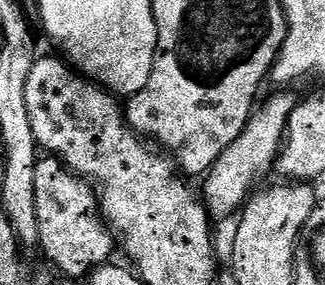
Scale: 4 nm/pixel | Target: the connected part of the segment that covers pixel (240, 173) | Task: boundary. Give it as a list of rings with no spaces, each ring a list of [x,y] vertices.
[[[278,90],[278,93],[263,108],[261,105],[255,111],[246,124],[246,129],[240,134],[240,138],[236,138],[236,142],[228,146],[228,150],[220,156],[205,177],[204,203],[215,217],[230,216],[234,211],[235,215],[255,191],[254,183],[264,179],[269,172],[275,171],[278,153],[281,152],[284,143],[286,124],[296,103],[295,97],[290,97],[286,92],[289,91]]]

